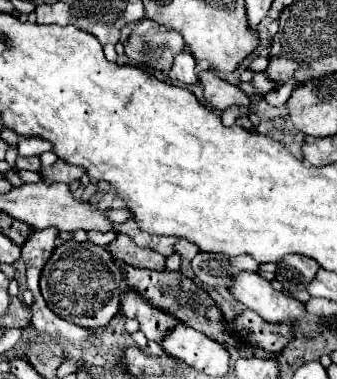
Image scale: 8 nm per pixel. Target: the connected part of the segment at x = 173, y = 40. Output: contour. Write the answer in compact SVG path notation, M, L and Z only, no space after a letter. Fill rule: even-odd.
M149 18L127 24L121 30L121 44L131 64L159 72L169 70L173 58L185 46L179 32L159 26Z

